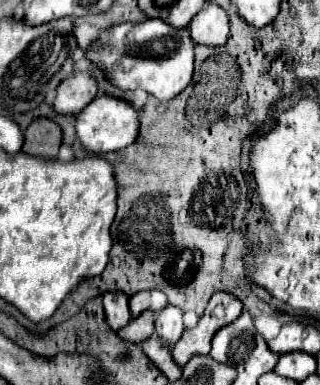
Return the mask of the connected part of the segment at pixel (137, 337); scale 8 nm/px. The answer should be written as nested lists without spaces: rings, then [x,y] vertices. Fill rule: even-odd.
[[[145,311],[145,315],[131,319],[129,325],[121,331],[117,331],[119,339],[125,339],[129,343],[143,343],[145,339],[149,339],[153,335],[153,313]]]

